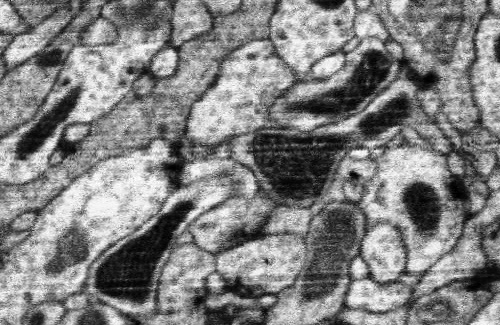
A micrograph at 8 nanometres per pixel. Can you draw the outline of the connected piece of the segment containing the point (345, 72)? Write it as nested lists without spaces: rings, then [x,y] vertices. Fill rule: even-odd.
[[[364,38],[359,46],[347,54],[346,64],[339,72],[324,80],[305,78],[280,95],[269,107],[272,125],[308,132],[319,126],[340,122],[362,112],[369,102],[380,95],[401,72],[403,61],[396,60],[378,38]]]

